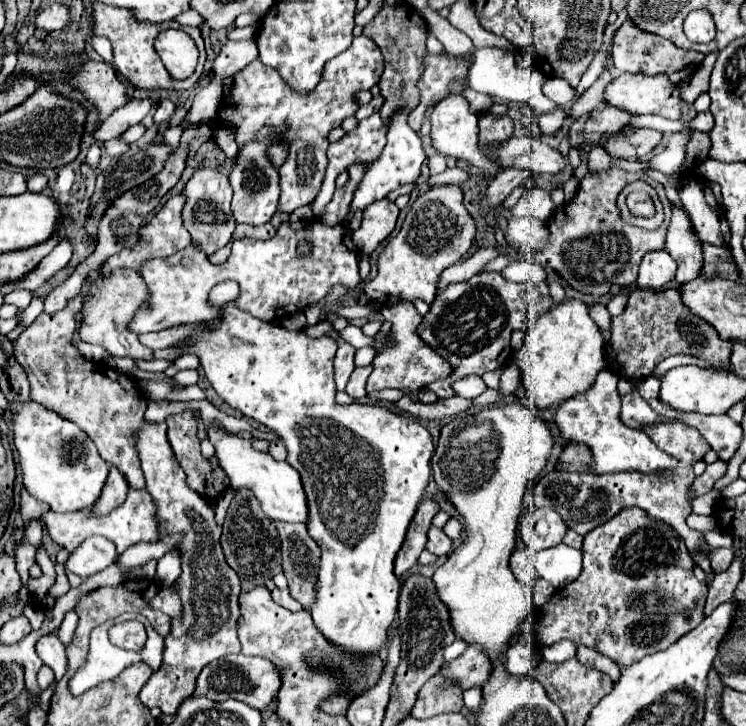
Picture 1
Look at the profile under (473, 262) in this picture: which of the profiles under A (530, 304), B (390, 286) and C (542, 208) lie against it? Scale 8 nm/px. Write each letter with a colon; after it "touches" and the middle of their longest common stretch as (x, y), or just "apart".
A: touches (459, 282)
B: touches (441, 273)
C: apart

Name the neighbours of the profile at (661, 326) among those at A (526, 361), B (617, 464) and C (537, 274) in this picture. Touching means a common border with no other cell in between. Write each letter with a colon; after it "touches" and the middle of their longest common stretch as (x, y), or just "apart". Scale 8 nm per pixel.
A: touches (605, 357)
B: touches (614, 372)
C: apart

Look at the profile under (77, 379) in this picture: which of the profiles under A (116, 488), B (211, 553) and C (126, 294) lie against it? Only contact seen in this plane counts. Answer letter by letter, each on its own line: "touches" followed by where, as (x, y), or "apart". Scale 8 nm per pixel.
A: touches (123, 474)
B: touches (140, 464)
C: touches (78, 316)

